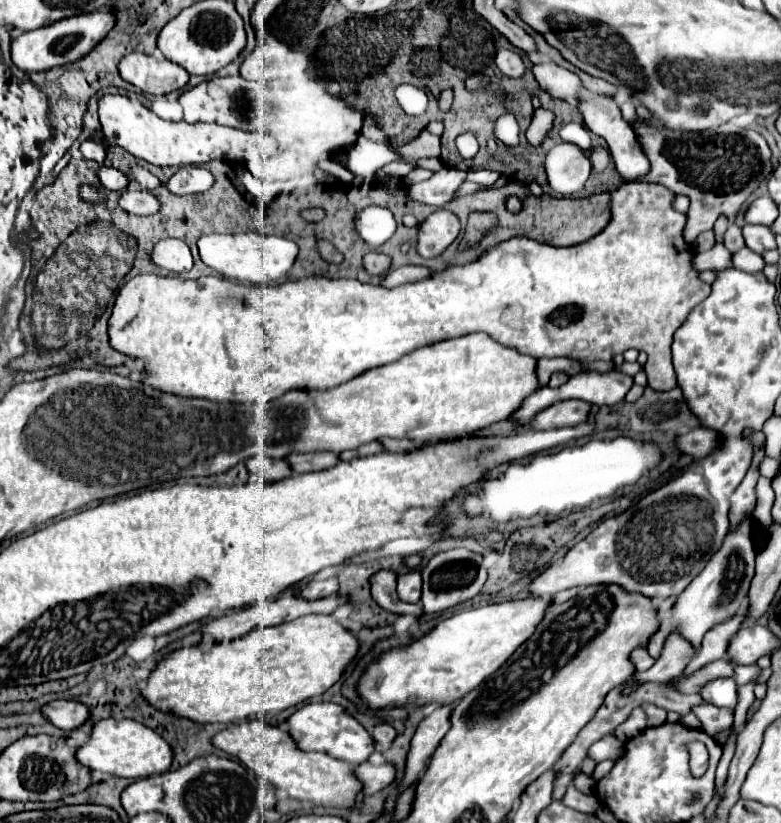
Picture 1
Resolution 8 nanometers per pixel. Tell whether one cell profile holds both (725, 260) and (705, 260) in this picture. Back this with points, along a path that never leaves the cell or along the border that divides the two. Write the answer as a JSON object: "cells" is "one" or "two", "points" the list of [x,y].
{"cells":"one","points":[[715,260]]}

